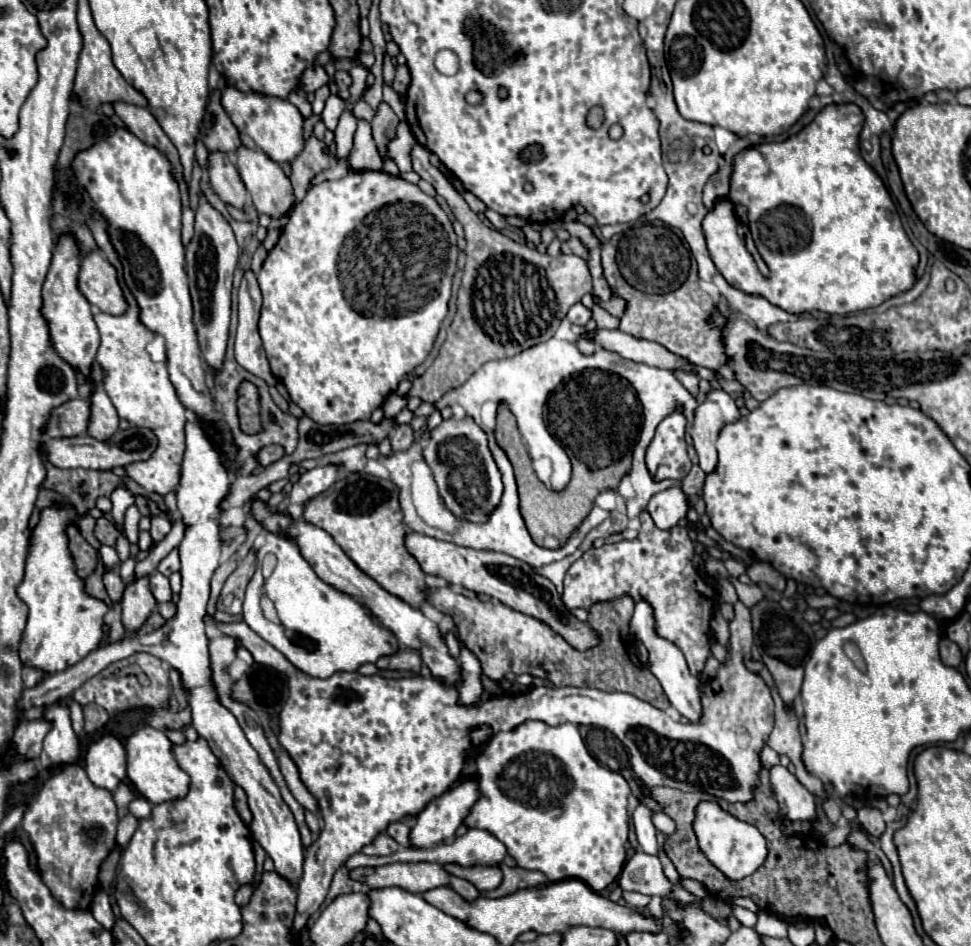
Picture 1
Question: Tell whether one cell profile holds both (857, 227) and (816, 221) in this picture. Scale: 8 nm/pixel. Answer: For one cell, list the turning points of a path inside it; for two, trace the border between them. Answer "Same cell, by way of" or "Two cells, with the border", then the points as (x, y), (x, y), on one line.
Same cell, by way of (820, 238)

